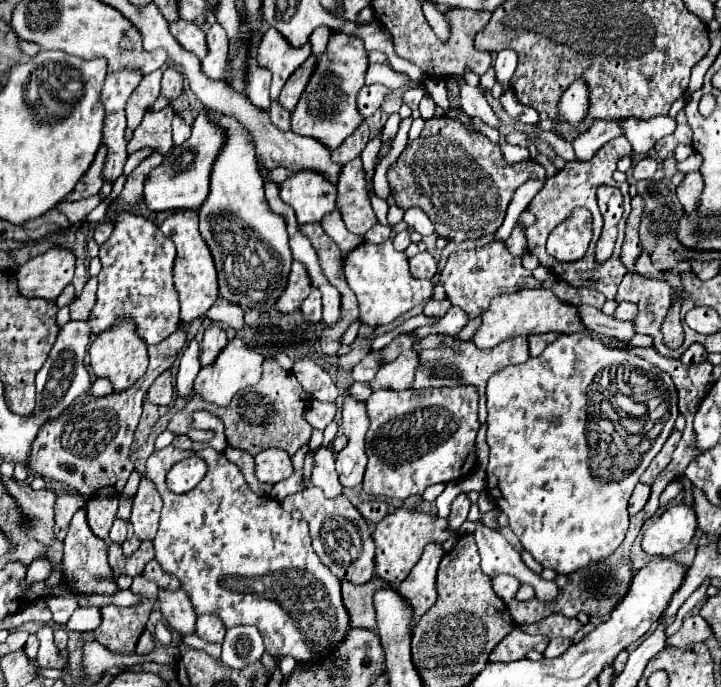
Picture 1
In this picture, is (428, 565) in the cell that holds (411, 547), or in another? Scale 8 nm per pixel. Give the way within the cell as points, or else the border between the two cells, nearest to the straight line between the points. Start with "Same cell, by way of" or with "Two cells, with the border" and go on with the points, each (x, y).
Two cells, with the border (396, 587), (406, 579), (410, 571), (418, 564), (423, 552), (425, 552), (425, 546), (429, 542), (442, 543)

